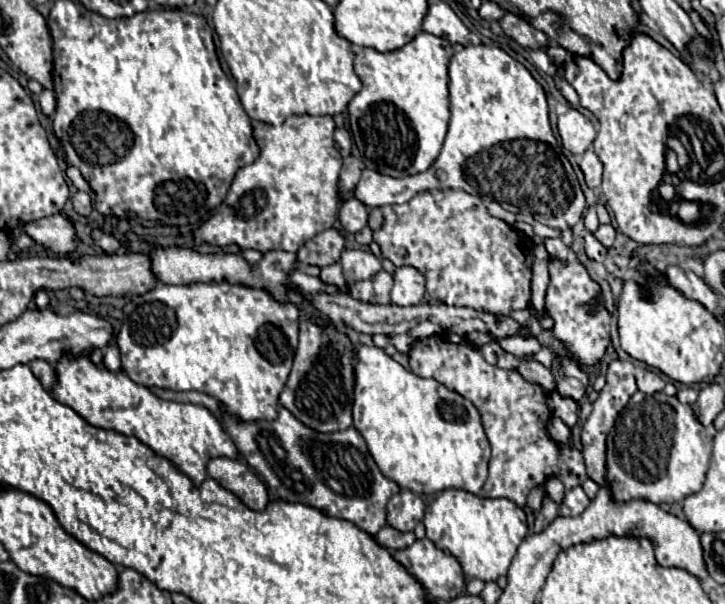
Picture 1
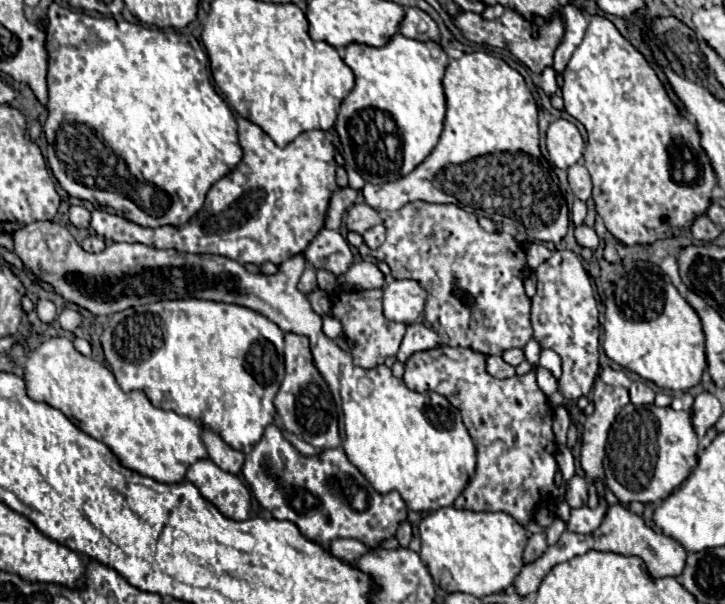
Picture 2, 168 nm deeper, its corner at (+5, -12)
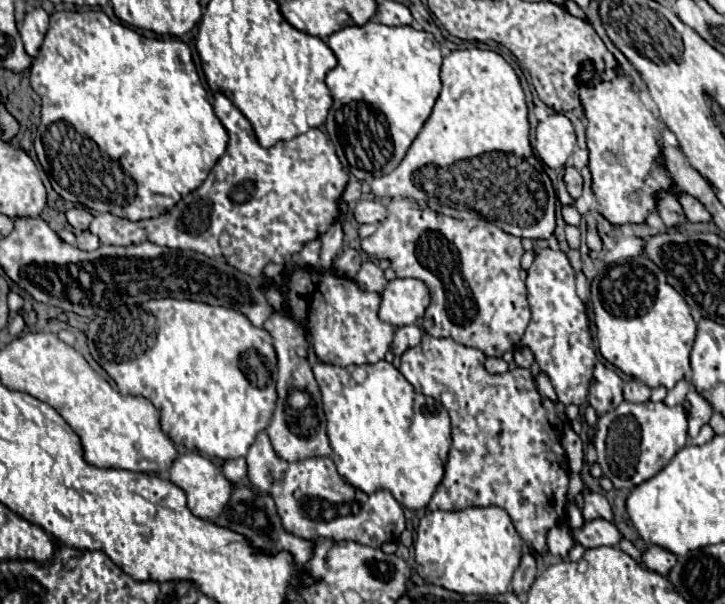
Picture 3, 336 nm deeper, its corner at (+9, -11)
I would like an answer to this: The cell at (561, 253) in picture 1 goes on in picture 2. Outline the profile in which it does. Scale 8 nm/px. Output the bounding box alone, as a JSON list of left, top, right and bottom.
[526,242,550,270]

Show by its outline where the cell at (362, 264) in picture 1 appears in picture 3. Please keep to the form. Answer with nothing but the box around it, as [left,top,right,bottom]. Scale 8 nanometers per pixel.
[354,261,386,293]

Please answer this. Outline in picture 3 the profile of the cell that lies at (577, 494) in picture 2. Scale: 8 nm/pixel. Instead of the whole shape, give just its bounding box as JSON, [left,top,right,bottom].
[582,493,612,521]

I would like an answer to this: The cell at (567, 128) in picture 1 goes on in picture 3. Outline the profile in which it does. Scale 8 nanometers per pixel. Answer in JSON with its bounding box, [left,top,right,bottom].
[536,113,576,169]

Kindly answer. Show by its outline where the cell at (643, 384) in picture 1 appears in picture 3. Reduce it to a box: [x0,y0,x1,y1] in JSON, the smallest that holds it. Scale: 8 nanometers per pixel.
[624,379,650,403]

